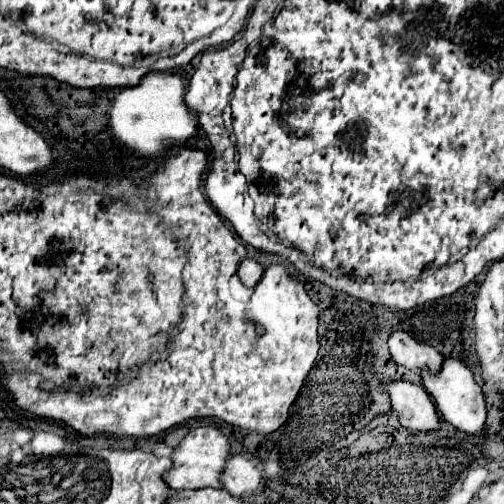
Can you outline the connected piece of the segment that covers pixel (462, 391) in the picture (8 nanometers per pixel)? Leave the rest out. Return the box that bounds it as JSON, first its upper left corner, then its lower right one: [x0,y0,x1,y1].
[421,357,487,435]

